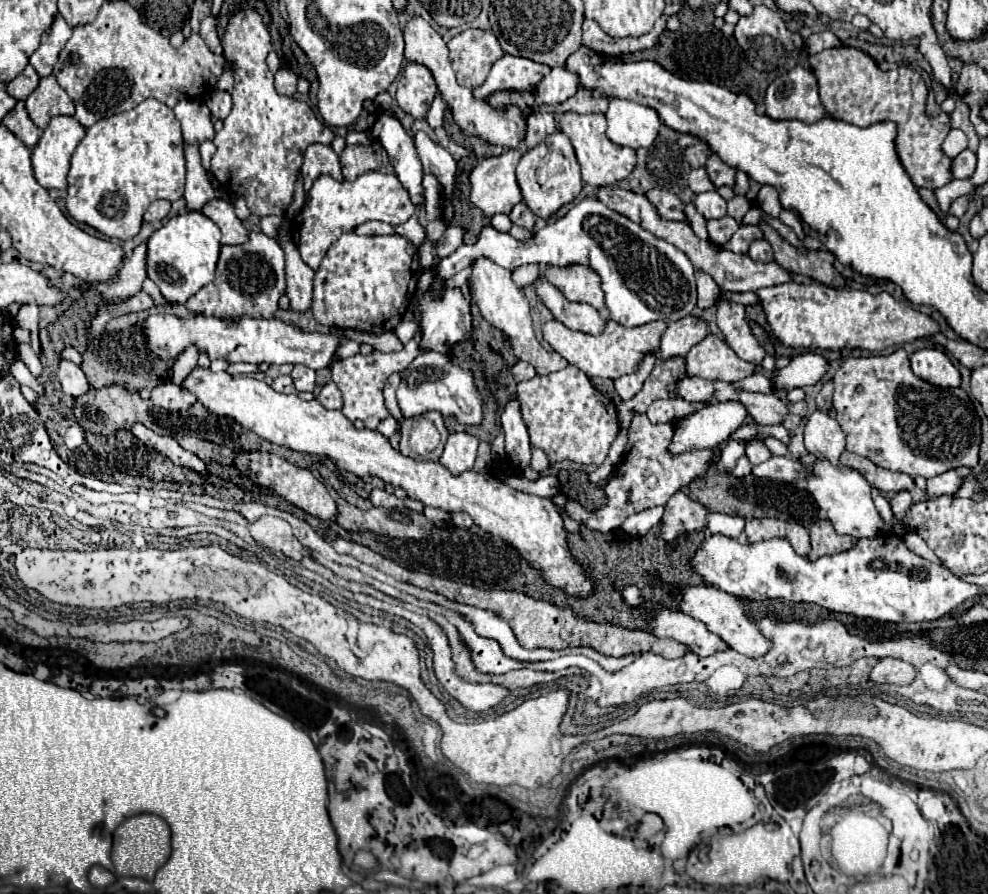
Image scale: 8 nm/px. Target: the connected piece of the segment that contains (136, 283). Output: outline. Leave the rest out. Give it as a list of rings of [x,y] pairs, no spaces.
[[[142,241],[134,249],[134,253],[128,259],[124,259],[118,277],[112,283],[100,287],[106,301],[118,301],[138,293],[142,289],[144,279],[146,279],[146,241]]]

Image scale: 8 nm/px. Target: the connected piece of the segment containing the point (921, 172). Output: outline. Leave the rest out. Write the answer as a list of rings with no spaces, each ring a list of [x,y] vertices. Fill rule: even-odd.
[[[852,47],[826,49],[810,55],[809,63],[817,79],[820,101],[830,117],[858,127],[878,121],[898,123],[896,149],[912,183],[916,187],[938,189],[952,181],[952,159],[942,151],[942,141],[950,131],[950,117],[946,113],[938,117],[926,115],[928,89],[920,73],[910,67],[882,71],[870,55]]]

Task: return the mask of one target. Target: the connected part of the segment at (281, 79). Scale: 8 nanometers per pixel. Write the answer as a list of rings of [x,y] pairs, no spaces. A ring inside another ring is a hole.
[[[280,69],[276,75],[274,75],[274,85],[276,85],[276,91],[280,95],[288,95],[292,97],[296,93],[296,81],[298,77],[294,75],[294,71],[290,69]]]

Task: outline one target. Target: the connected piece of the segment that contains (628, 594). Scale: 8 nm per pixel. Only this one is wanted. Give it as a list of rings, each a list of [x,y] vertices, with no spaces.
[[[626,587],[626,589],[620,591],[620,595],[622,595],[622,599],[624,599],[628,605],[634,605],[634,607],[638,607],[638,605],[644,603],[644,599],[640,597],[640,591],[638,591],[636,587]]]

